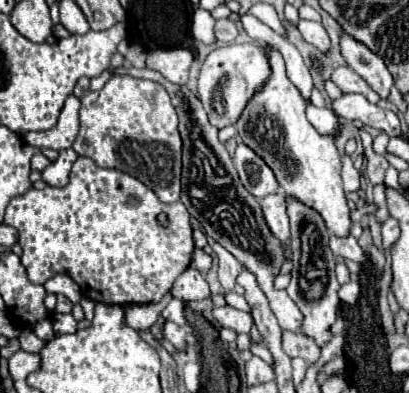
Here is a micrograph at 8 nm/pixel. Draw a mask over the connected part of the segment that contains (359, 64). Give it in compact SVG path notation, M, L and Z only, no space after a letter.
M341 32L339 48L347 66L351 66L359 76L363 76L381 98L387 98L393 86L393 76L383 64L383 60L375 56L375 52L371 52L365 44L359 44L359 40L347 36L345 32Z

